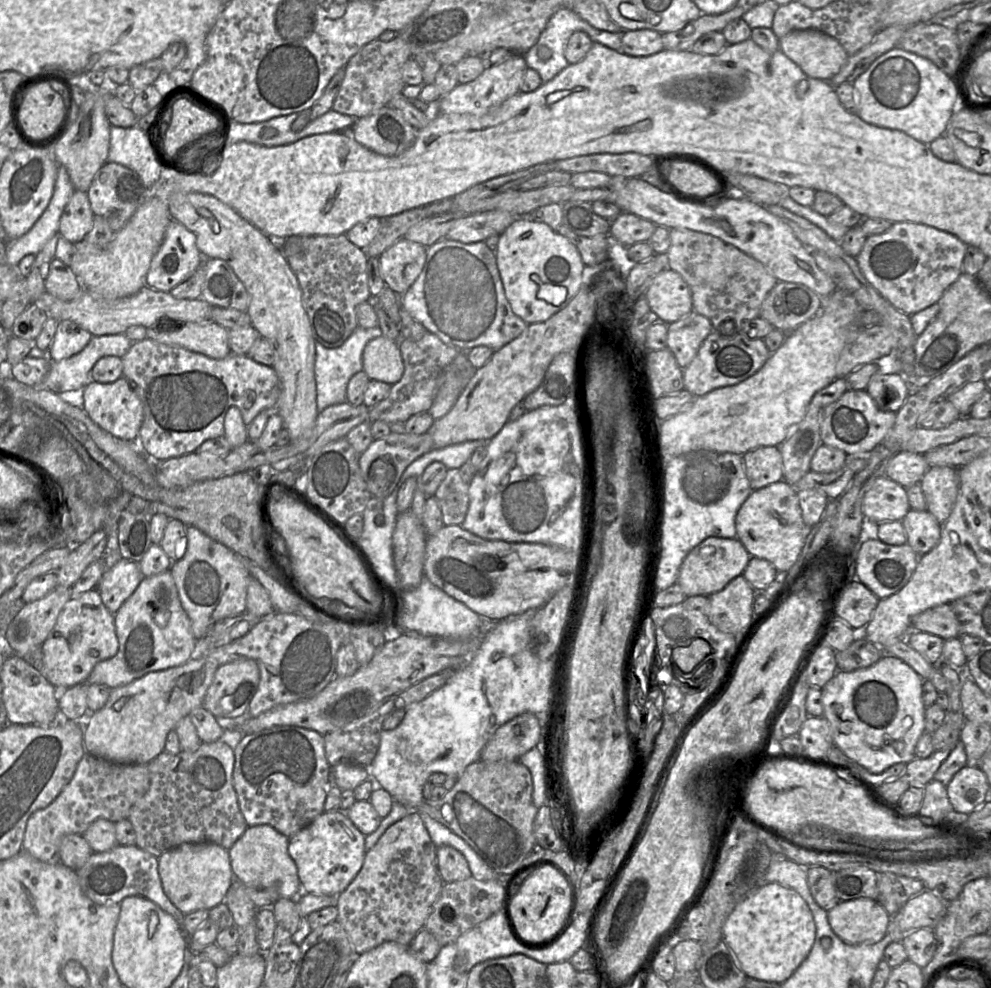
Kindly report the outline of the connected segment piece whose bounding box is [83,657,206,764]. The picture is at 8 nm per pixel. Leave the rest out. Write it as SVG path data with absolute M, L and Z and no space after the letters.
M192 657L182 665L149 672L129 684L111 688L106 704L101 709L90 712L89 722L86 718L83 737L86 752L121 764L147 764L153 760L164 751L167 734L175 729L178 721L189 716L194 708L203 705L206 692L199 688L202 685L201 673L190 673L198 662L193 661Z

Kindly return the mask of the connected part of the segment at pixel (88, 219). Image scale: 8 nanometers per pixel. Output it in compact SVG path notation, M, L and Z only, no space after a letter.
M75 190L61 215L59 234L69 242L77 243L91 230L93 218L87 192Z

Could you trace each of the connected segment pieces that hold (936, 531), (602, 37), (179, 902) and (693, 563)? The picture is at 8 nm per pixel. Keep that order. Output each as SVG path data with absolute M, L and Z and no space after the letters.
M910 509L901 522L907 543L918 555L928 553L939 543L942 524L929 511Z
M560 8L550 17L538 41L524 53L528 68L532 68L539 73L542 83L550 81L570 64L565 58L564 50L568 39L576 31L587 33L593 42L598 42L613 50L622 51L621 33L599 30L583 20L572 8Z
M215 843L182 844L158 857L158 873L164 893L183 914L210 910L223 903L235 879L229 851Z
M708 537L685 557L676 583L686 597L710 596L721 591L734 578L741 576L750 558L750 554L737 538Z

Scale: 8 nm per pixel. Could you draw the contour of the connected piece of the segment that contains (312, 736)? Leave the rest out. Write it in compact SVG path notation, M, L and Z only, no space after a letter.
M273 726L244 735L234 755L233 786L248 826L270 825L291 838L324 812L331 774L324 735L299 726Z

